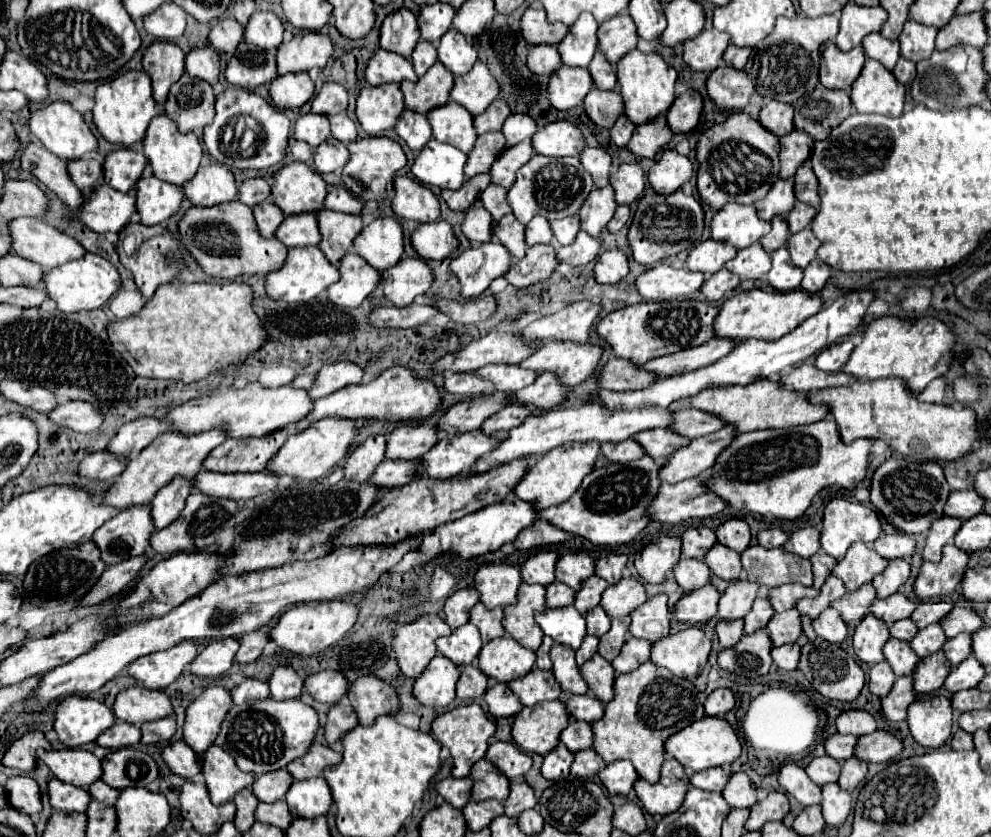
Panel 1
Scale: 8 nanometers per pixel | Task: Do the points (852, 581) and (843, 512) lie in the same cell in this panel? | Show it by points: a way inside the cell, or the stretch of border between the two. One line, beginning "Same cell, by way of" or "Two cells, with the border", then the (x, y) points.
Two cells, with the border (838, 561), (843, 559), (849, 548), (856, 543), (864, 542), (865, 544), (872, 545)

